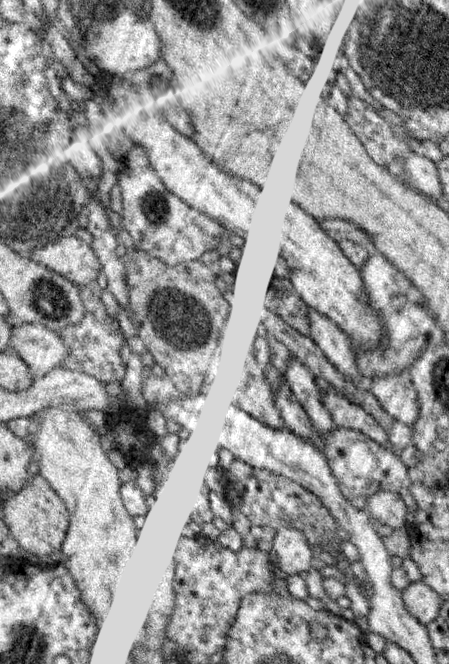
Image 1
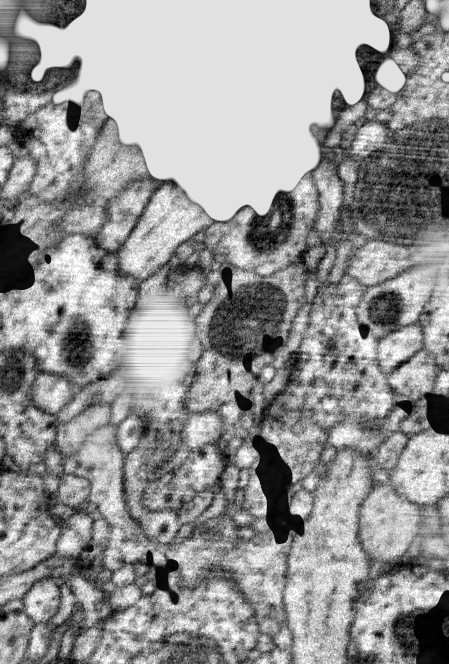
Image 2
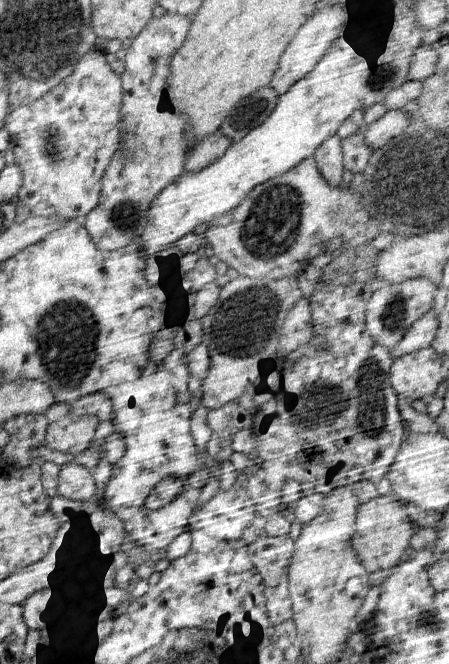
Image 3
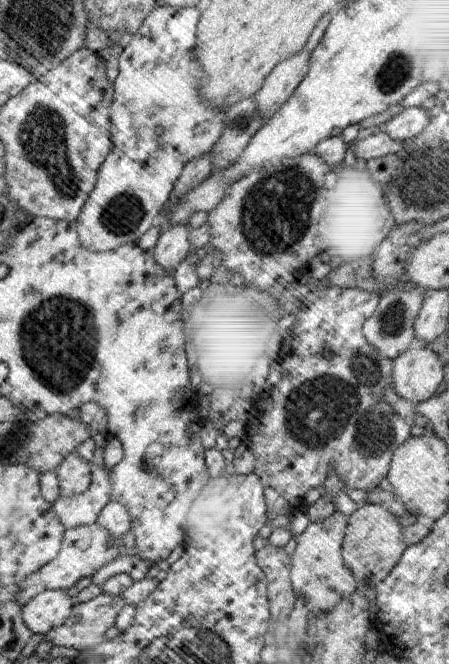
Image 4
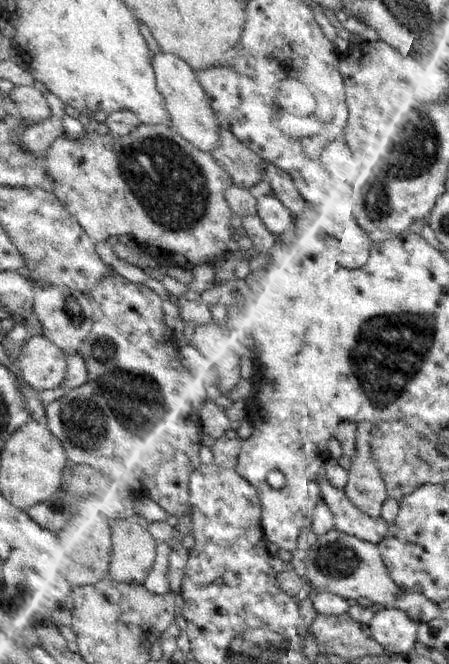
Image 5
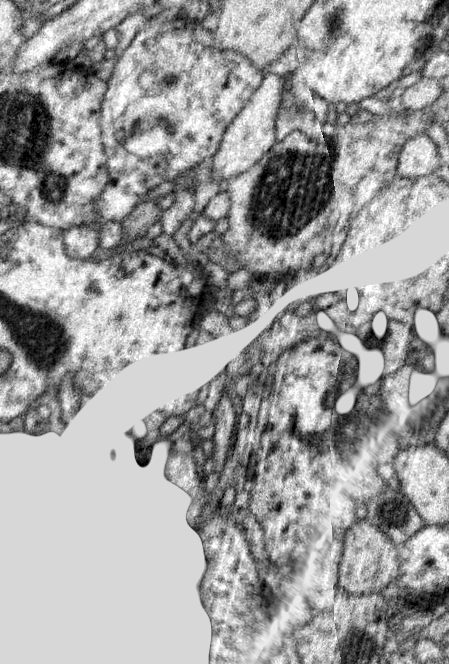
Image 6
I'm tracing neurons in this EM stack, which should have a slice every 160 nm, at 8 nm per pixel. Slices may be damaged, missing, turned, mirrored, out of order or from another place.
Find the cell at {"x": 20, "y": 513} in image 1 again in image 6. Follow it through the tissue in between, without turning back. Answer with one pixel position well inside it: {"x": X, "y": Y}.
{"x": 368, "y": 565}

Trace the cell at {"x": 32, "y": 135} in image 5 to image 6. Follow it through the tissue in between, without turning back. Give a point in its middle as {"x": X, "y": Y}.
{"x": 419, "y": 159}

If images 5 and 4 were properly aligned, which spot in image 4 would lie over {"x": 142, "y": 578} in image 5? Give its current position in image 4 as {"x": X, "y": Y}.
{"x": 306, "y": 585}

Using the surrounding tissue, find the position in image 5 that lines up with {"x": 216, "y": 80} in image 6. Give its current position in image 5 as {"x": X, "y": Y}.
{"x": 226, "y": 63}

